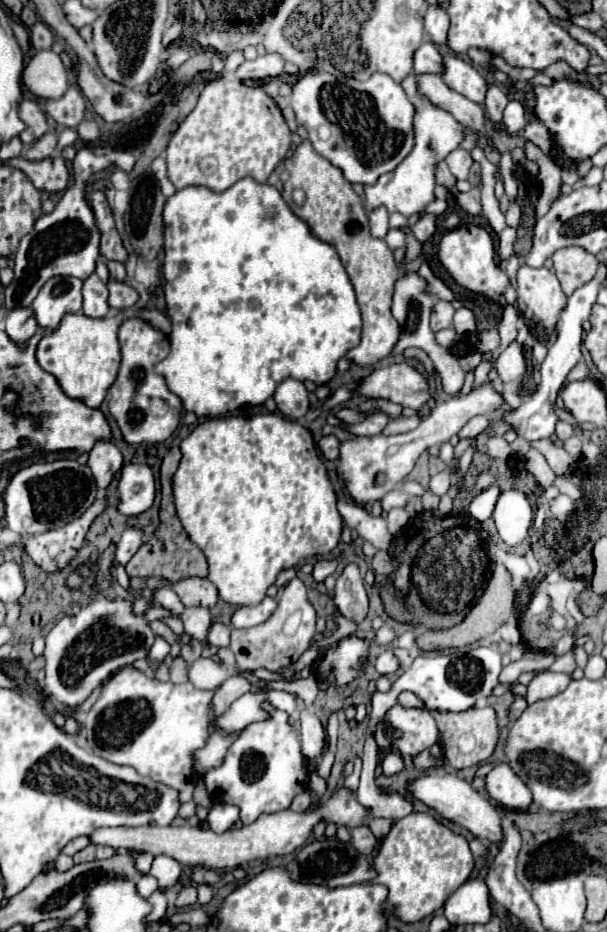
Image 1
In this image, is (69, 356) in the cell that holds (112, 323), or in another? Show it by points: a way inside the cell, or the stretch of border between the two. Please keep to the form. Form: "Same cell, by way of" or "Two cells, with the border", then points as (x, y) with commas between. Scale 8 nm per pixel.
Same cell, by way of (79, 345)

